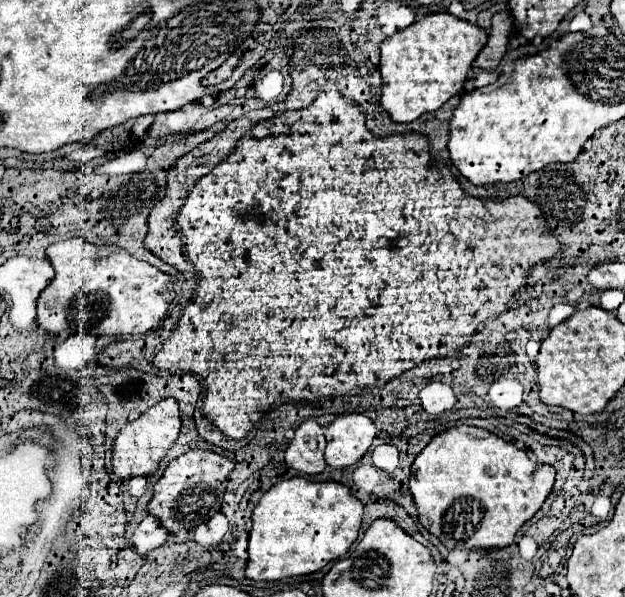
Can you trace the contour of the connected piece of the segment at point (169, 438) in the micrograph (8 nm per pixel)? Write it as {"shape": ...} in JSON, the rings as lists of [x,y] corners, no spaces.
{"shape":[[[164,398],[152,408],[148,408],[140,418],[128,422],[116,436],[112,448],[112,470],[118,478],[134,478],[154,474],[160,460],[166,456],[168,448],[176,442],[180,432],[180,410],[174,398]]]}

